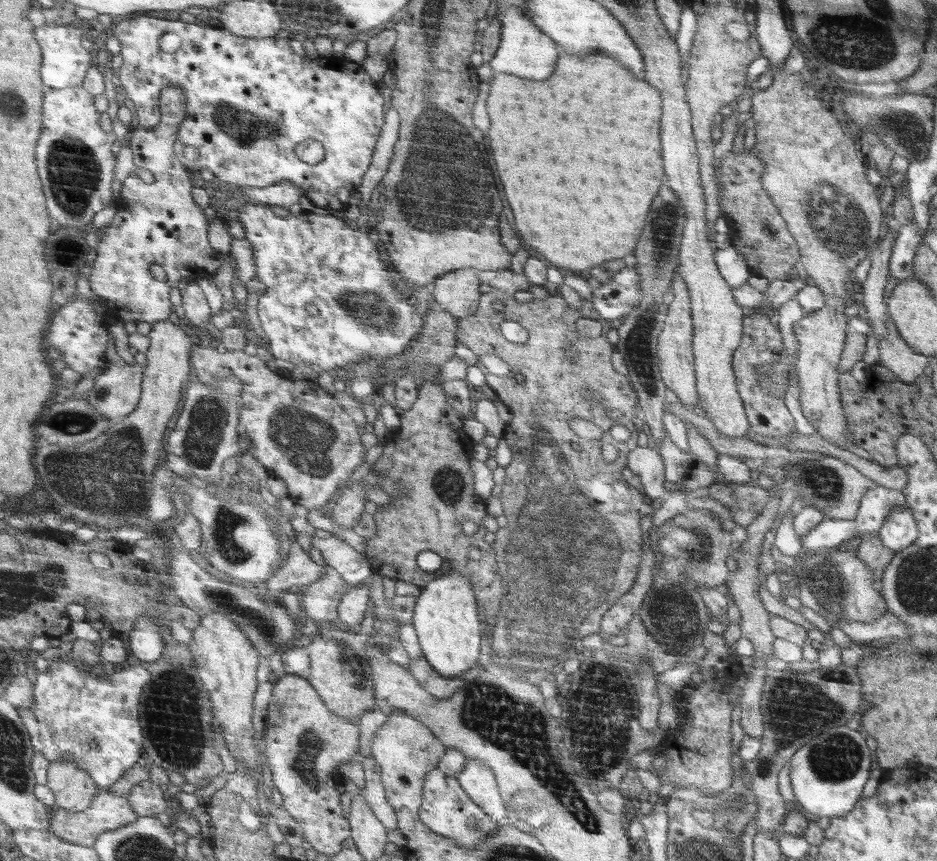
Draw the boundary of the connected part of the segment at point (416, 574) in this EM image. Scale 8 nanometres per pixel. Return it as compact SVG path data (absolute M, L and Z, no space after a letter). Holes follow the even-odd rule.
M438 379L428 380L419 388L417 400L412 409L401 412L402 428L398 433L398 438L386 446L386 458L384 454L376 460L376 464L372 466L371 472L382 471L386 478L379 482L379 487L386 491L389 496L400 497L398 506L394 506L394 510L388 512L390 518L386 518L386 506L380 505L378 510L373 514L373 520L376 522L376 534L368 540L369 546L362 552L366 560L372 565L371 569L377 576L388 576L394 581L404 580L416 584L420 589L424 588L428 583L440 578L441 574L447 574L451 570L455 570L460 574L468 577L472 584L473 592L477 597L477 608L480 609L481 619L488 624L494 633L494 628L498 626L499 613L502 612L502 580L498 576L498 568L496 568L496 558L494 558L494 550L492 546L484 542L484 525L482 518L486 516L486 508L484 508L484 499L480 495L474 494L474 476L470 470L470 454L472 446L475 442L468 442L468 438L464 436L464 421L469 415L462 415L450 407L450 401L442 389L441 382ZM393 484L401 484L401 490L395 490ZM462 522L474 522L478 524L479 530L472 536L462 534L460 526ZM423 550L432 550L442 558L442 564L439 569L431 572L425 572L416 564L416 557Z

